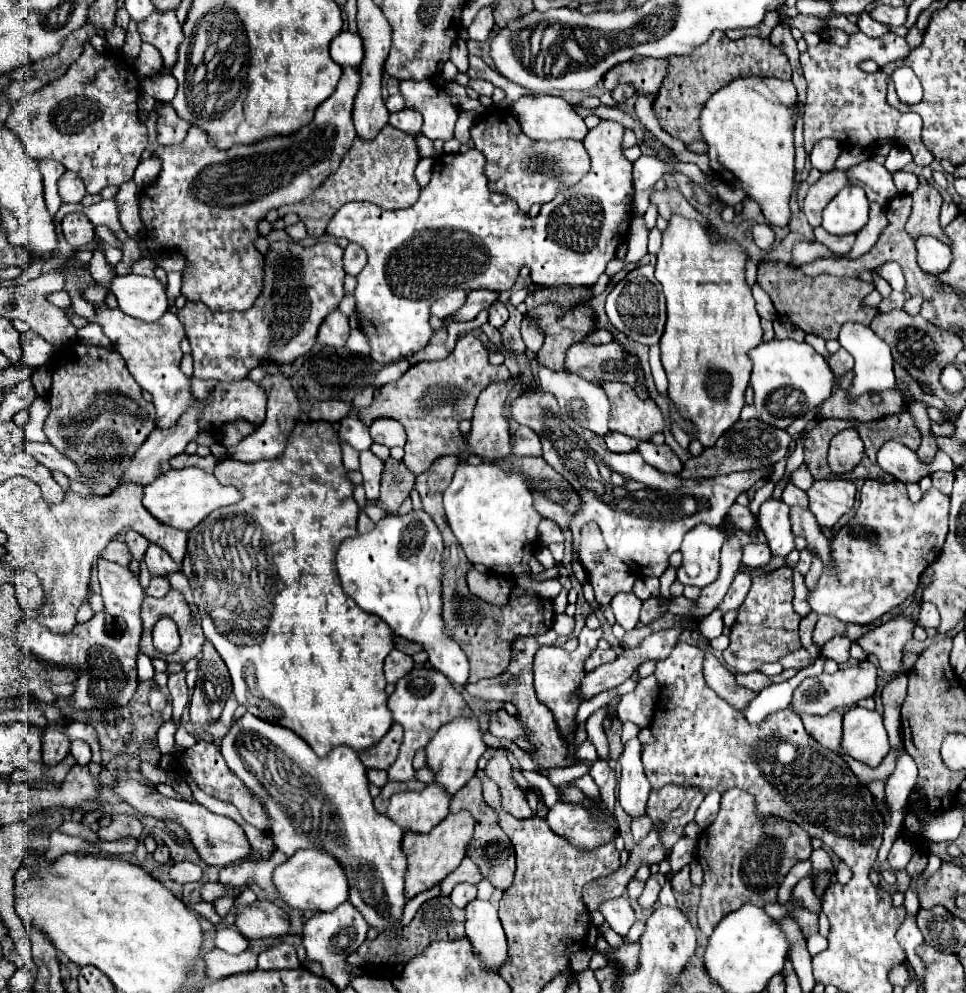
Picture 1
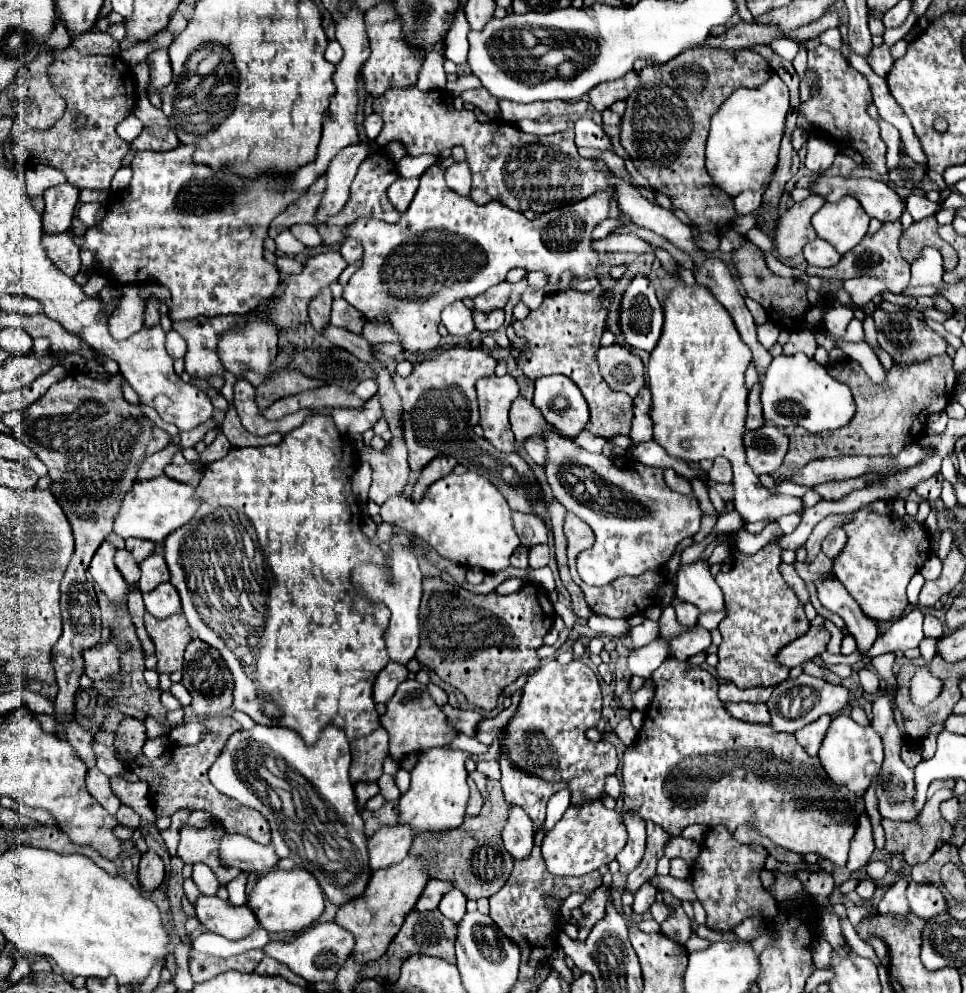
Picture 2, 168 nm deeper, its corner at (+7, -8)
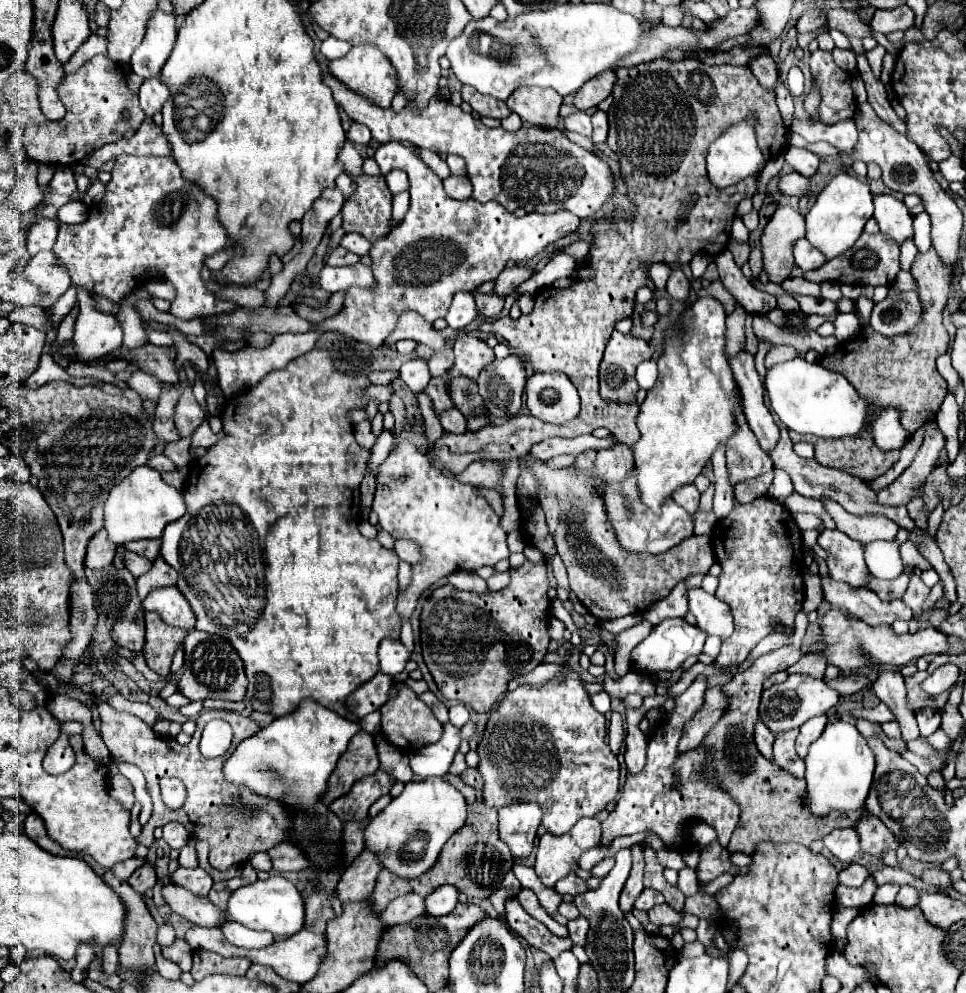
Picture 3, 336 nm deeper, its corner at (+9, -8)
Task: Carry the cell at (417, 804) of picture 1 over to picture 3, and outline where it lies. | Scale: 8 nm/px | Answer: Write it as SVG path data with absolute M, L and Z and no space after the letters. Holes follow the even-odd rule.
M362 852L342 874L336 894L340 904L350 904L350 902L362 902L372 896L372 890L376 886L376 876L382 870L380 860L376 854Z

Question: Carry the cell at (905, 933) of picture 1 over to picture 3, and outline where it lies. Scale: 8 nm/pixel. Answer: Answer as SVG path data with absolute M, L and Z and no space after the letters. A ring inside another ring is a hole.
M884 884L884 886L878 886L878 890L874 894L874 902L876 904L892 904L896 900L898 890L900 890L900 884Z

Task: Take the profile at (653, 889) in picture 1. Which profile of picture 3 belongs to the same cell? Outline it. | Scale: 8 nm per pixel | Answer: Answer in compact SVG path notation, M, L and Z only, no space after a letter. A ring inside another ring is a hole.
M646 888L646 890L642 890L642 894L636 898L634 908L636 908L636 910L650 910L650 908L656 906L656 904L664 904L664 896L660 896L660 892L654 892L654 890Z

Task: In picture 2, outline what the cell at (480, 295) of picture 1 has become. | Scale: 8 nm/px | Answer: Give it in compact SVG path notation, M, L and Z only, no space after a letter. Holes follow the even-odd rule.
M504 282L504 284L498 284L490 290L486 290L484 294L476 296L474 298L474 310L480 310L480 312L492 312L496 308L504 308L508 298L510 298L510 284Z

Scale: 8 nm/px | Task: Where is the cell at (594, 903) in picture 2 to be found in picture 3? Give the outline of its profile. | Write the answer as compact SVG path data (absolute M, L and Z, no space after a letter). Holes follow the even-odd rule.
M580 916L580 918L576 918L576 920L570 920L570 922L566 924L566 928L568 928L568 936L570 936L570 940L572 940L574 944L578 944L578 946L586 946L588 920L584 920L584 918Z

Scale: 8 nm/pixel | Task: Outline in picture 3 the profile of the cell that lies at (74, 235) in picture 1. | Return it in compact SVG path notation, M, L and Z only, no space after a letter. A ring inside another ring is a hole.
M38 252L30 258L26 276L44 292L44 304L38 304L40 308L52 306L70 288L70 276L52 252Z

